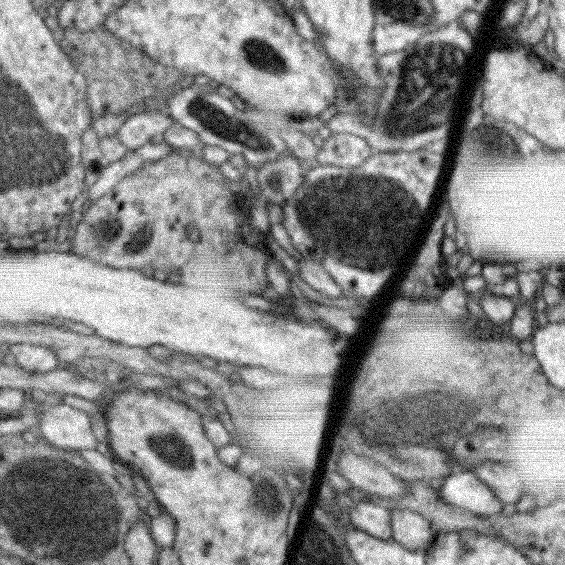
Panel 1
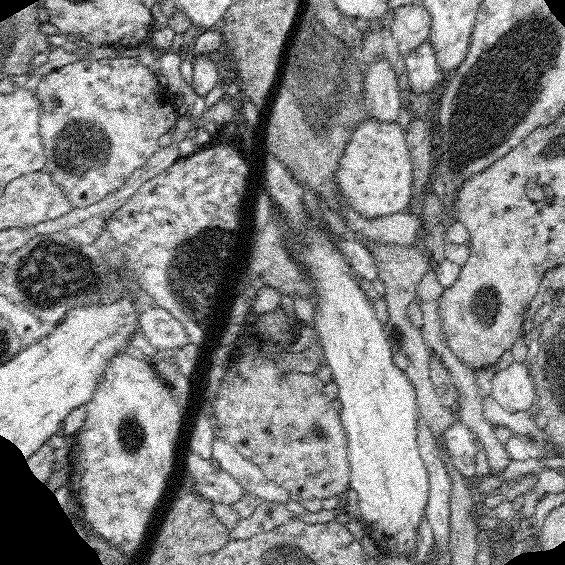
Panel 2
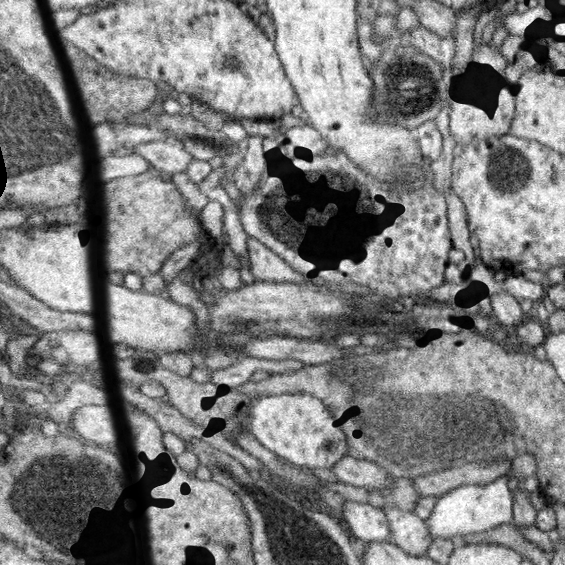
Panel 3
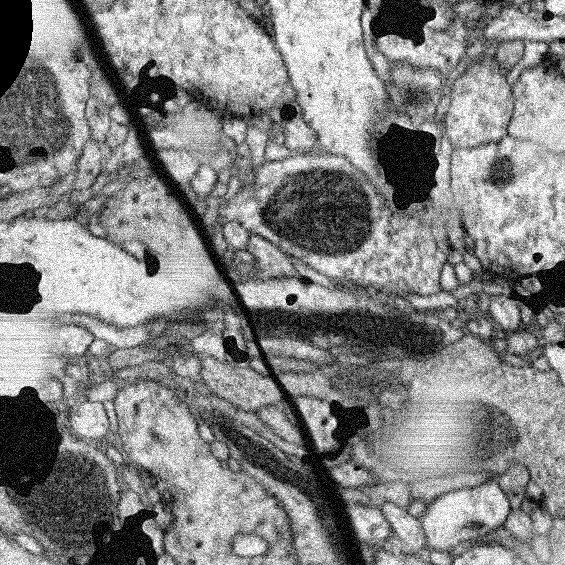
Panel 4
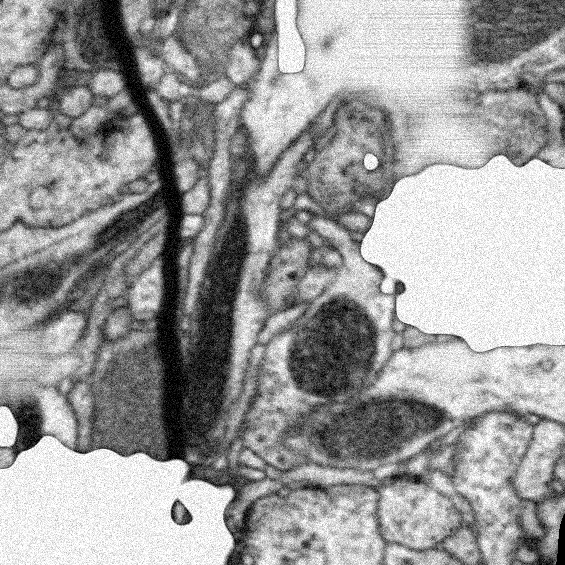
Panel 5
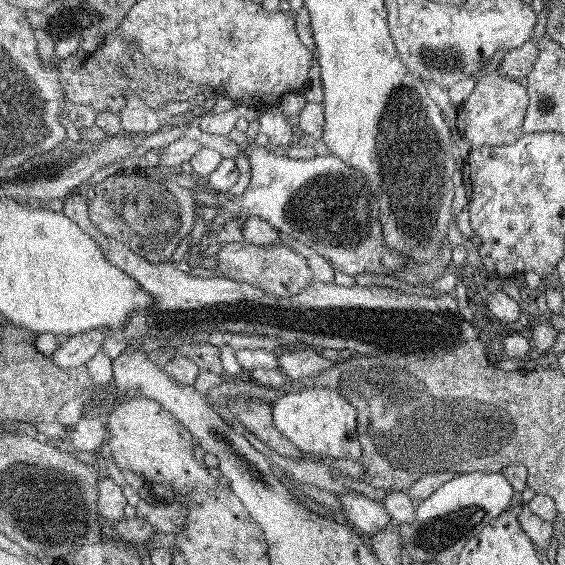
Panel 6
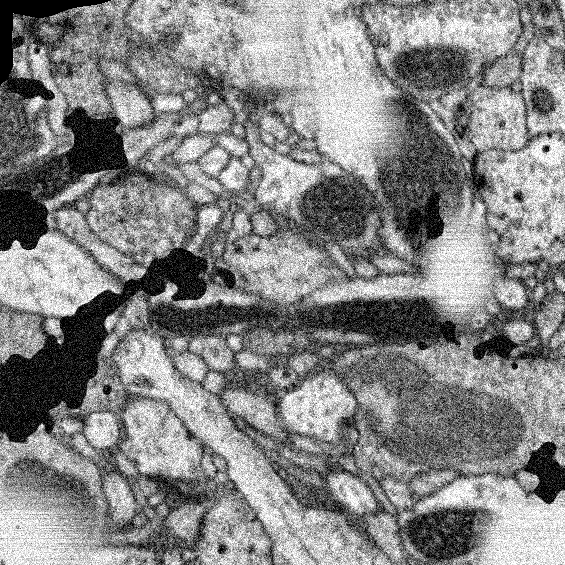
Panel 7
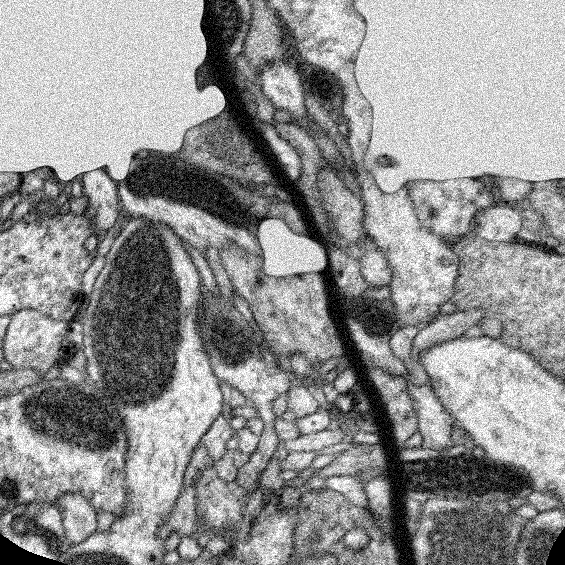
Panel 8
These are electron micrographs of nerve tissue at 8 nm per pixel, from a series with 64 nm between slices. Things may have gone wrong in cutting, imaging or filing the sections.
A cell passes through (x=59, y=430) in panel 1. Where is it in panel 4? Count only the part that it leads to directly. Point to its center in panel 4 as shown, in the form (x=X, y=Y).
(x=90, y=421)

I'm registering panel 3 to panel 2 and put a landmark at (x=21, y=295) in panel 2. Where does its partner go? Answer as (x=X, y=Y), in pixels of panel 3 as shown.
(x=402, y=49)

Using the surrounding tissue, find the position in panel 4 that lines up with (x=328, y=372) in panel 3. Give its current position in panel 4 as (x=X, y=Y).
(x=340, y=380)

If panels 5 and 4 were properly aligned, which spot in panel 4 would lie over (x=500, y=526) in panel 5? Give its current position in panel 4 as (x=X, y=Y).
(x=483, y=28)

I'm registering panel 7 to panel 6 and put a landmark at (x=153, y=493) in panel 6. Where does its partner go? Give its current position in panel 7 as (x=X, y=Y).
(x=161, y=498)

